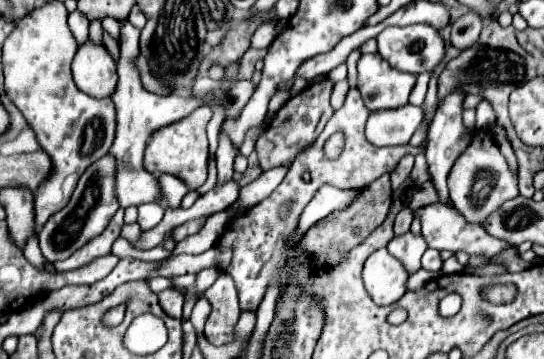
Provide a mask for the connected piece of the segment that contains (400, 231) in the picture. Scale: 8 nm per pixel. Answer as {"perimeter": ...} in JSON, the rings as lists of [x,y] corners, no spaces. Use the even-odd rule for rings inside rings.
{"perimeter":[[[404,207],[404,209],[396,215],[396,219],[394,219],[395,235],[404,235],[406,231],[409,231],[413,218],[413,211],[410,211],[410,207]]]}

